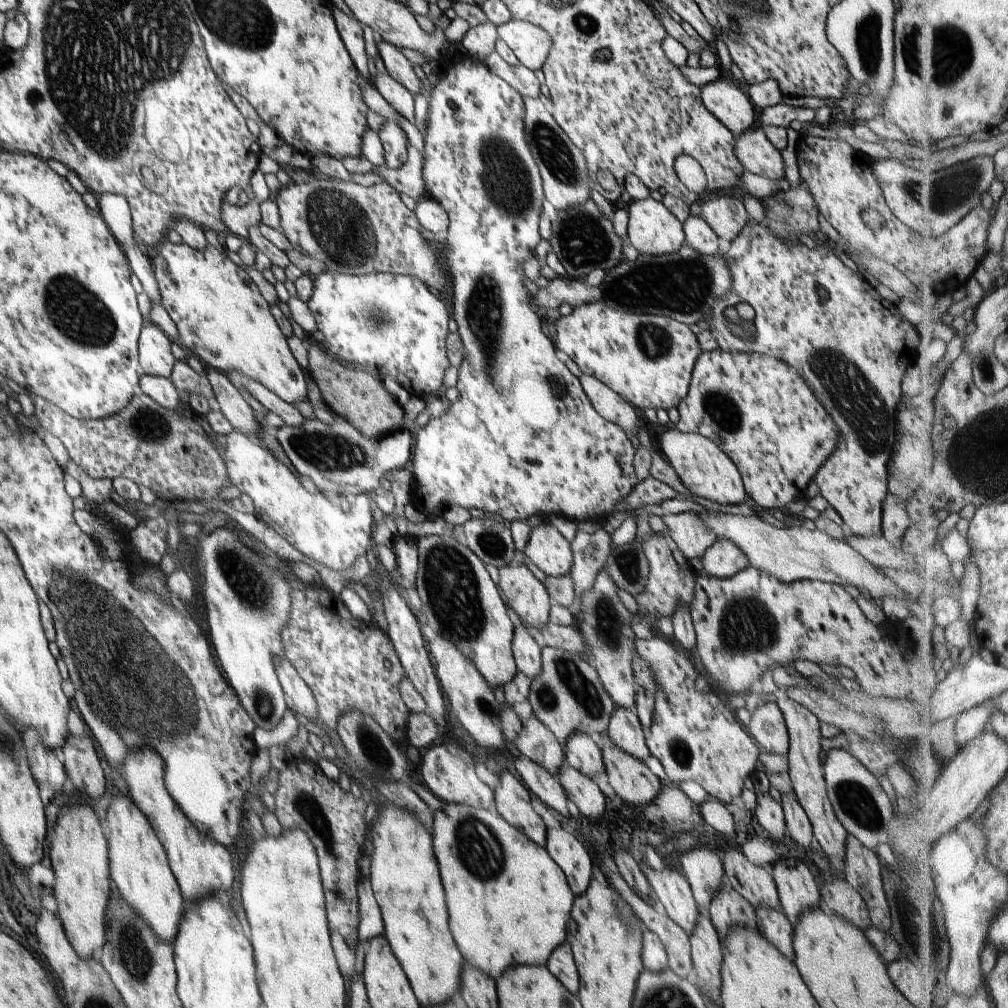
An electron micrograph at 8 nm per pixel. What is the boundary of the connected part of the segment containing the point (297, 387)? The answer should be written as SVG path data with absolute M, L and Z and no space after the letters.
M165 238L158 244L156 254L150 260L161 303L178 329L177 343L186 348L189 354L225 375L238 372L244 378L260 382L267 390L274 392L278 398L292 406L308 400L303 368L292 355L285 335L270 312L270 305L248 276L245 267L239 264L234 256L225 249L218 250L210 244L204 250L194 250L184 242L172 244Z

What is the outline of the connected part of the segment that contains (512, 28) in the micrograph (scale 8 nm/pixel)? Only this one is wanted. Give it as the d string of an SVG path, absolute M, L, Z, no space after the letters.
M515 19L498 25L496 30L499 38L508 44L520 64L532 71L542 69L552 48L552 40L546 30L530 22Z

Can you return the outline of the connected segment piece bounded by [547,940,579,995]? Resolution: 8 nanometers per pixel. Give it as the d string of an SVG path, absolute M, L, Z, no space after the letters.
M569 940L558 946L547 961L550 973L572 994L577 995L579 975Z

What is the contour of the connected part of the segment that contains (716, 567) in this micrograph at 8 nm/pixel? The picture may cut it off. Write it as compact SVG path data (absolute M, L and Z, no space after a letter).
M717 539L701 560L704 568L701 574L720 579L731 578L750 566L748 557L739 546L722 539Z

